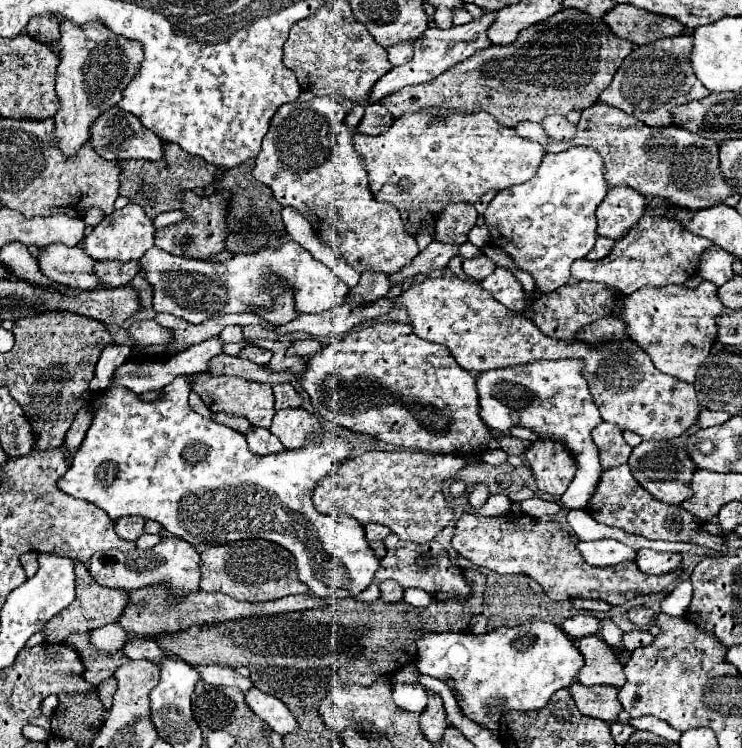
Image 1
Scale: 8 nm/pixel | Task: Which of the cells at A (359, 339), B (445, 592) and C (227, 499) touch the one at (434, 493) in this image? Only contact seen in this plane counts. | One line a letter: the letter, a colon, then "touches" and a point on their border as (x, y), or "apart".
A: touches (443, 453)
B: touches (410, 540)
C: touches (327, 513)

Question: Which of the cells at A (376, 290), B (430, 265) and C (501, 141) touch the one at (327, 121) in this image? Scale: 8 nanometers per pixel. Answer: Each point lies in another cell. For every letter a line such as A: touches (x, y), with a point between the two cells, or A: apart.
A: touches (376, 270)
B: touches (407, 265)
C: touches (372, 192)

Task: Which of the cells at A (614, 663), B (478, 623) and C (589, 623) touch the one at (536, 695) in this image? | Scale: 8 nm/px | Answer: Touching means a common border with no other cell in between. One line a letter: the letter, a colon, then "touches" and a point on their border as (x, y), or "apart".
A: touches (582, 657)
B: touches (477, 634)
C: touches (566, 631)

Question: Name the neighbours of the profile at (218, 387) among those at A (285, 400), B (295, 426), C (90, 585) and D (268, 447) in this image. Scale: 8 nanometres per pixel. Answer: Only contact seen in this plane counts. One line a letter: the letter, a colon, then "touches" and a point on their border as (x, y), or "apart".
A: touches (273, 399)
B: touches (271, 419)
C: apart
D: touches (260, 427)

